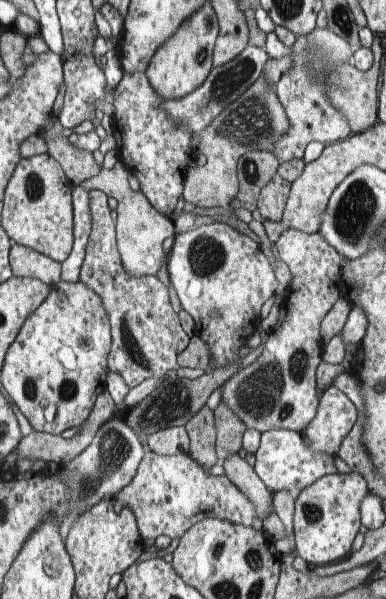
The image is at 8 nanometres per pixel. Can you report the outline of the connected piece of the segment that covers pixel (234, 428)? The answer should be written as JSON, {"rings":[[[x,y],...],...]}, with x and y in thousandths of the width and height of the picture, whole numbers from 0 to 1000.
{"rings":[[[567,674],[560,683],[565,718],[565,761],[583,770],[593,761],[617,758],[627,748],[627,730],[637,723],[637,711],[604,684]]]}

